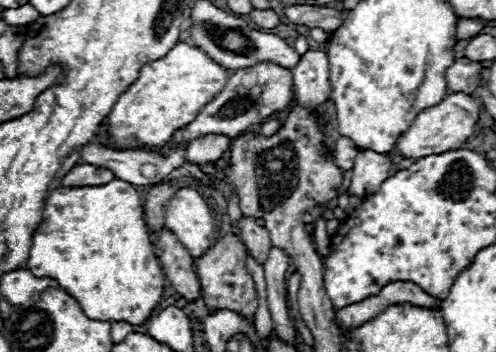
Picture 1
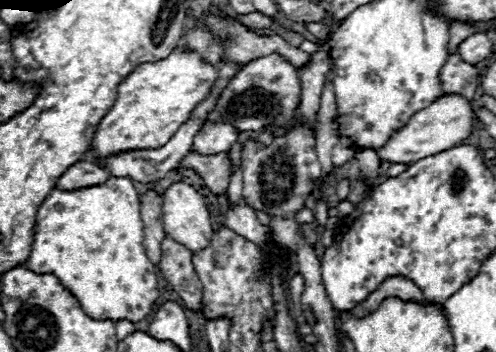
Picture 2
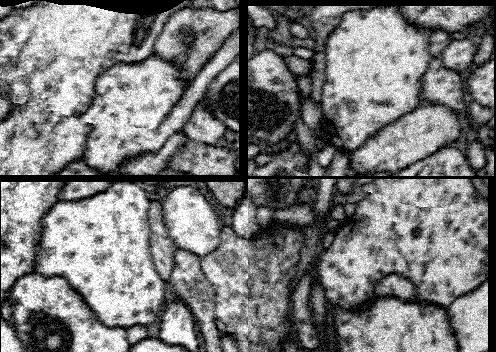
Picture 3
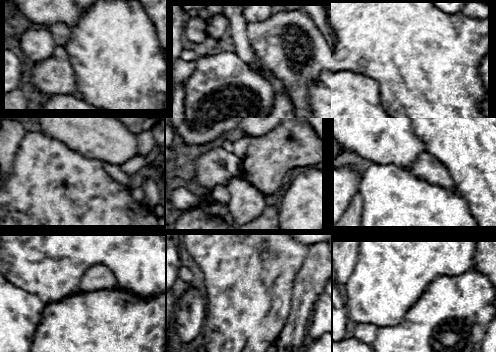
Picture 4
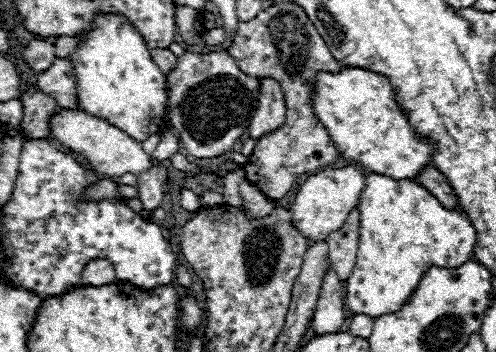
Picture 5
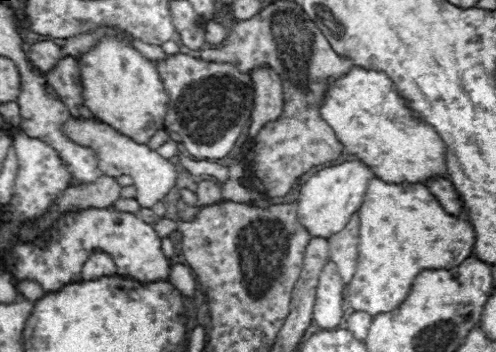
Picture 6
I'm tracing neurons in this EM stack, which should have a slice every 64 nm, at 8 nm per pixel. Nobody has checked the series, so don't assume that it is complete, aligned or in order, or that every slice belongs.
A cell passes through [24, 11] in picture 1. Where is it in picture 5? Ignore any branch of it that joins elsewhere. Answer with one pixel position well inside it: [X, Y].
[485, 4]

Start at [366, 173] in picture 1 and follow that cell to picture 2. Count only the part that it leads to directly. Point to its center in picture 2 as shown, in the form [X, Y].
[370, 164]

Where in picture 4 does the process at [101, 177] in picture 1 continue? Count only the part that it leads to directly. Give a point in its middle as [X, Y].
[427, 167]

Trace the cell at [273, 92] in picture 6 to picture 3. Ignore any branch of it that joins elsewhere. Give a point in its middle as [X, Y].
[202, 128]

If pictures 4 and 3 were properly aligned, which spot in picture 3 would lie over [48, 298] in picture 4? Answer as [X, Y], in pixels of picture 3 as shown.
[446, 301]

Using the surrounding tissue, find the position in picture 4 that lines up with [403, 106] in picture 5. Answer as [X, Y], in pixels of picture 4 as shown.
[395, 108]

